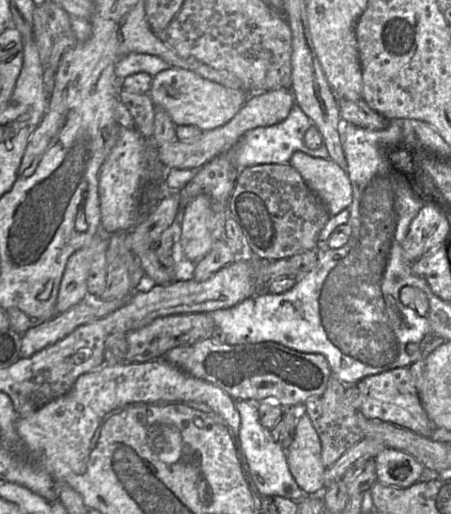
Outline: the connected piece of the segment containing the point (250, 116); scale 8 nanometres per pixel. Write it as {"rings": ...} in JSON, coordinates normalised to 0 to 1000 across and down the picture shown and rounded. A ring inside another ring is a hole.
{"rings":[[[625,169],[554,183],[530,218],[499,241],[470,253],[450,255],[428,276],[386,272],[353,282],[353,304],[373,329],[443,327],[463,311],[521,282],[552,253],[574,245],[596,245],[630,233],[652,206],[652,185],[643,171]]]}

